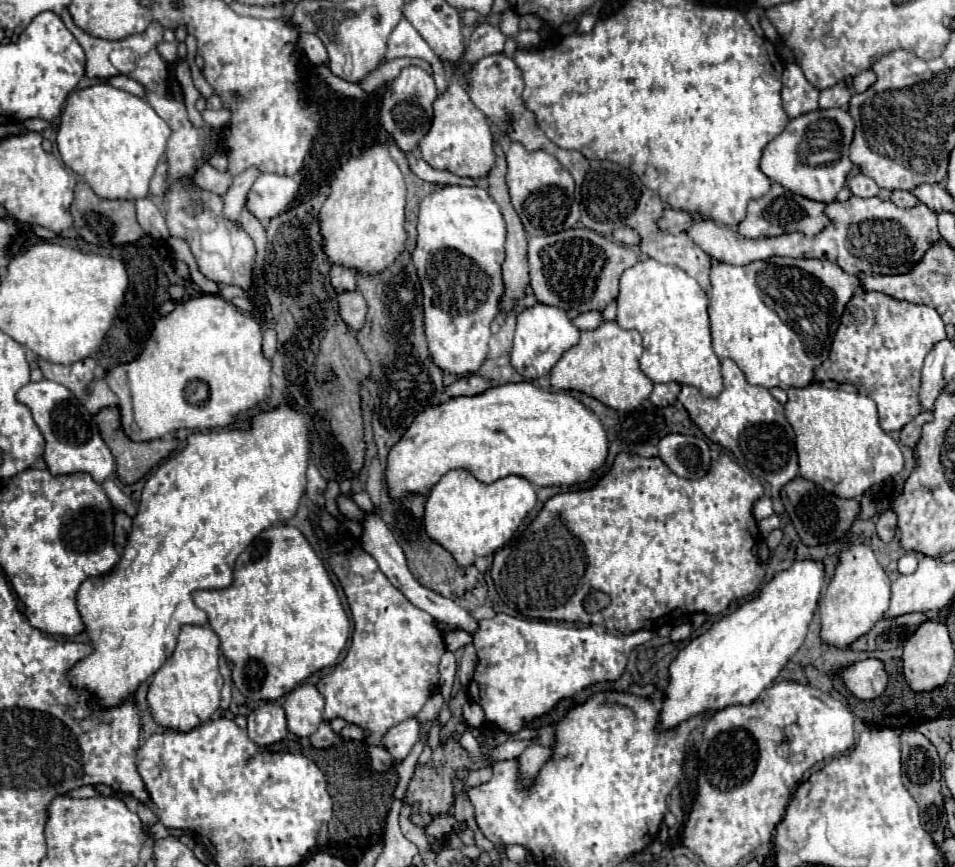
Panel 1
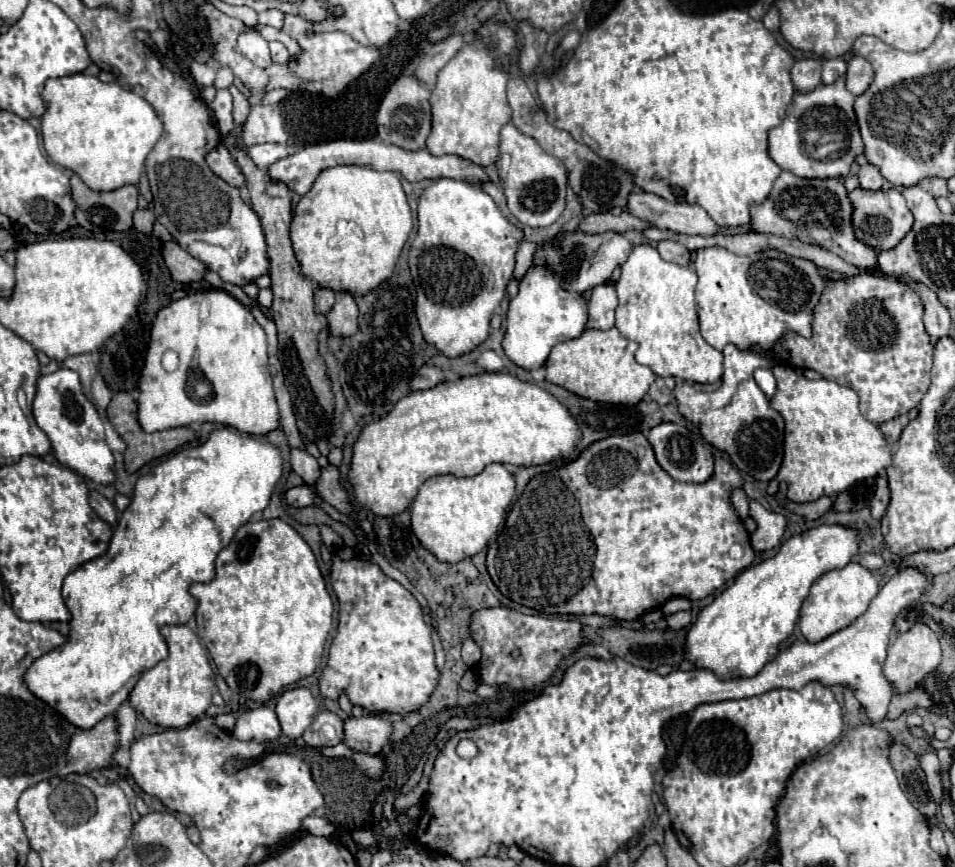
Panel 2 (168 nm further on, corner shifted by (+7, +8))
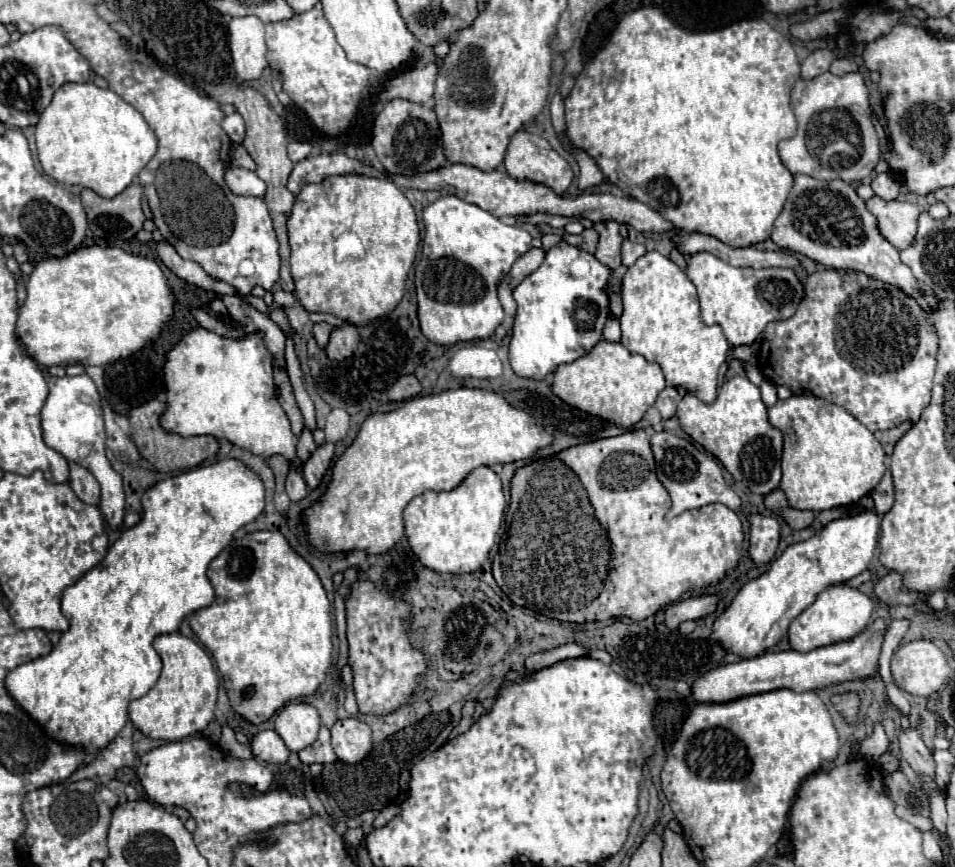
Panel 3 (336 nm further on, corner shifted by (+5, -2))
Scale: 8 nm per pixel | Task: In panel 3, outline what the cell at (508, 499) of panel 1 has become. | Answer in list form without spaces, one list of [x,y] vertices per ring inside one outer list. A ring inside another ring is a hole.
[[[477,467],[451,491],[425,491],[403,511],[405,537],[419,561],[437,573],[473,573],[487,559],[505,513],[505,497],[499,475],[489,467]]]

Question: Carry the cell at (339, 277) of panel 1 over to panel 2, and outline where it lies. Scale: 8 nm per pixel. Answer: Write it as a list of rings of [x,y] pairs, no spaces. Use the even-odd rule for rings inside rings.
[[[317,287],[315,289],[315,311],[317,313],[327,313],[333,307],[335,297],[337,297],[337,291],[327,289],[327,287]]]

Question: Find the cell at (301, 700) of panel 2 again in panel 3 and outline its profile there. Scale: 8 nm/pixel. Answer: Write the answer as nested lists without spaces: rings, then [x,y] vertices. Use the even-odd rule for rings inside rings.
[[[291,703],[275,719],[275,731],[293,753],[315,743],[319,725],[319,713],[309,703]]]

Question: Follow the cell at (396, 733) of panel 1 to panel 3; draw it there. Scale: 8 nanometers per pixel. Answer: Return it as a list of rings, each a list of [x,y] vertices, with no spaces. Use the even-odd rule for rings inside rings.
[[[353,717],[335,721],[331,727],[331,741],[341,761],[357,763],[371,751],[371,729]]]

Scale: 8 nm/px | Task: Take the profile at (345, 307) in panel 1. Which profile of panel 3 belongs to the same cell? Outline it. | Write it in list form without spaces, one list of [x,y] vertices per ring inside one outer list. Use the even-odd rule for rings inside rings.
[[[345,323],[343,327],[333,329],[331,339],[329,339],[329,345],[325,347],[325,353],[333,361],[343,361],[343,359],[349,359],[355,353],[357,345],[359,345],[357,327]]]

